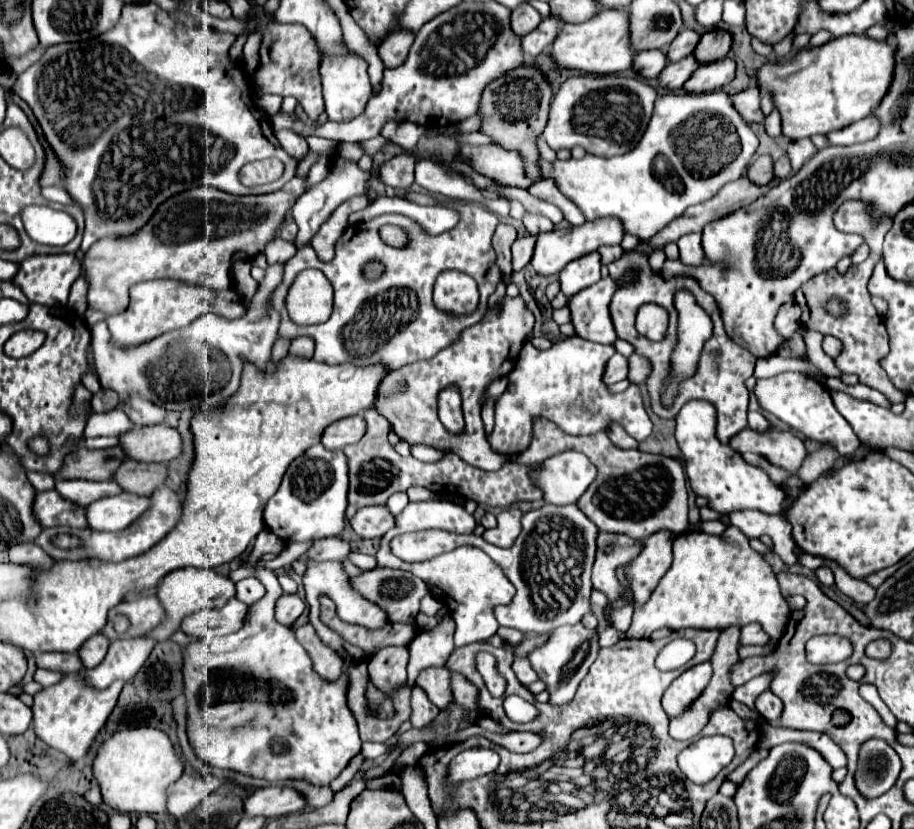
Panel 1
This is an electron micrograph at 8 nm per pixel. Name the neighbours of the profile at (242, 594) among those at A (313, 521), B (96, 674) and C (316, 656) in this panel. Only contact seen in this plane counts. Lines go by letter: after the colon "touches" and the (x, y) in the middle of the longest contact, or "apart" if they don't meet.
A: apart
B: apart
C: apart

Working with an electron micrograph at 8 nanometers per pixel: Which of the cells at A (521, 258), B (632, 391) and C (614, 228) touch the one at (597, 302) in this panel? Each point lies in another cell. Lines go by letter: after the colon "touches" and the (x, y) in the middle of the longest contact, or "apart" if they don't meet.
A: apart
B: touches (592, 341)
C: apart

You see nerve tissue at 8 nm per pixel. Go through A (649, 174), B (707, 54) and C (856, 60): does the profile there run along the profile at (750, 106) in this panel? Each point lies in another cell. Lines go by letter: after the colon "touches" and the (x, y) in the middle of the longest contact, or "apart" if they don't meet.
A: touches (738, 112)
B: apart
C: touches (757, 87)

